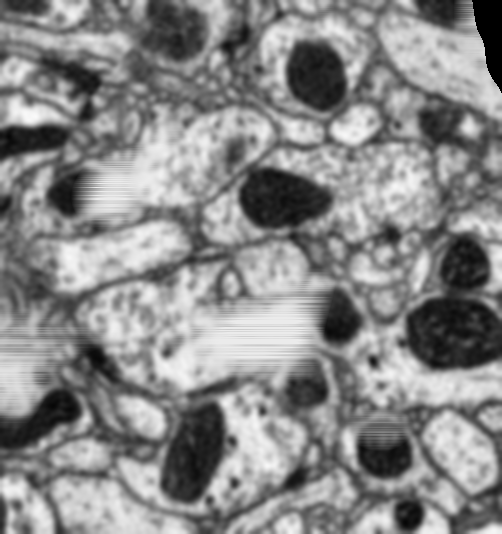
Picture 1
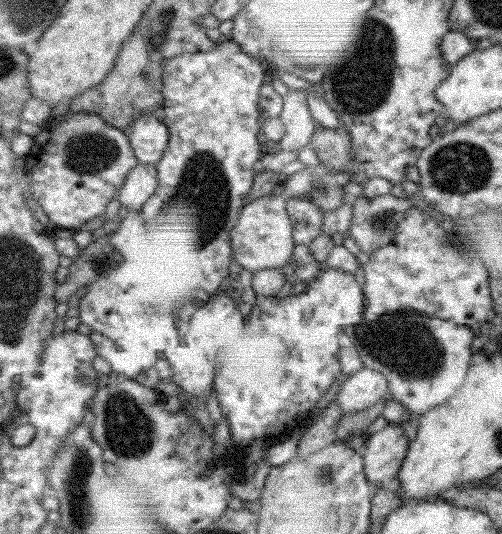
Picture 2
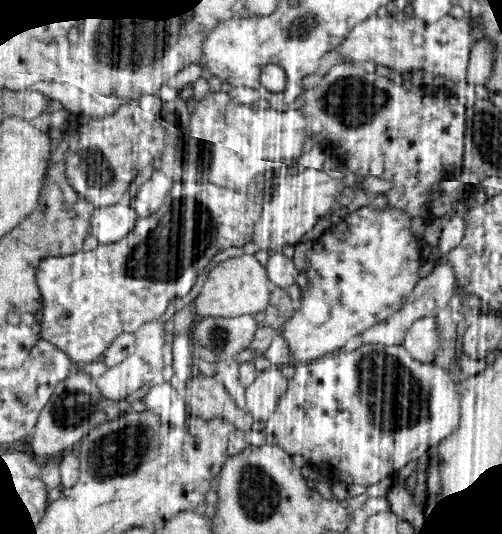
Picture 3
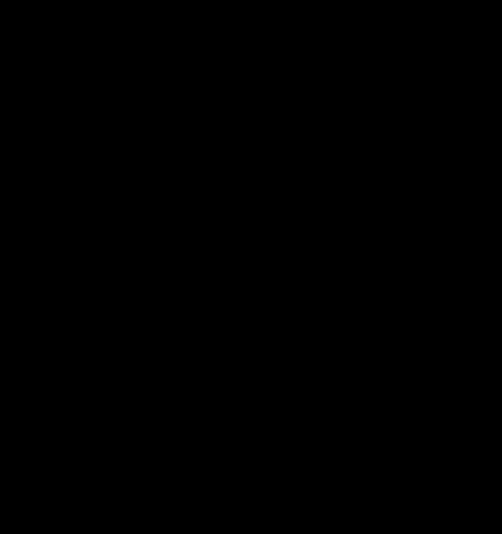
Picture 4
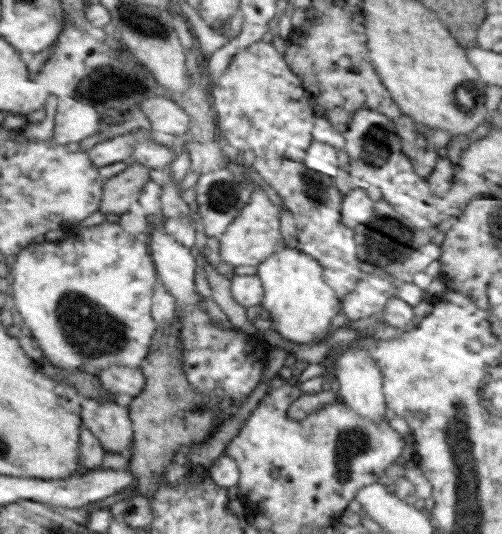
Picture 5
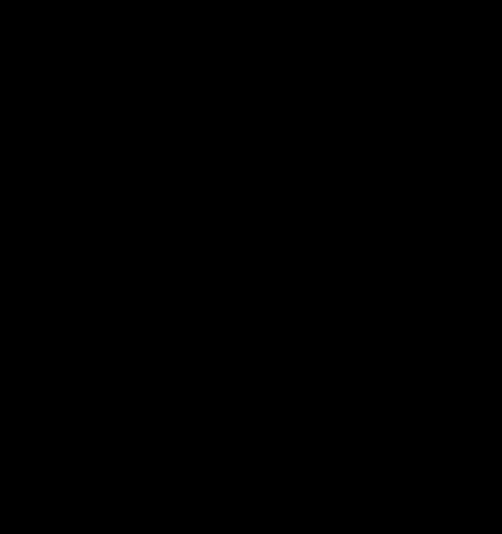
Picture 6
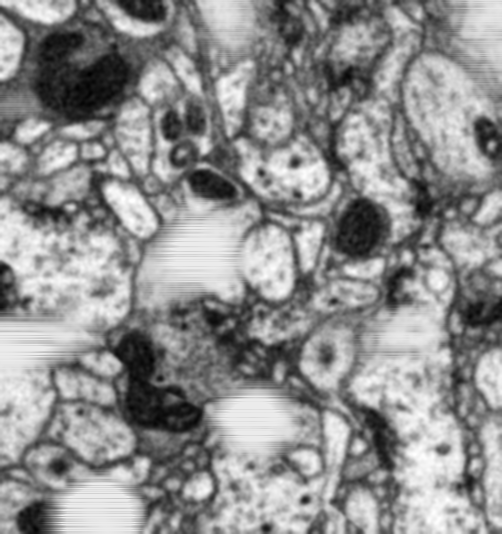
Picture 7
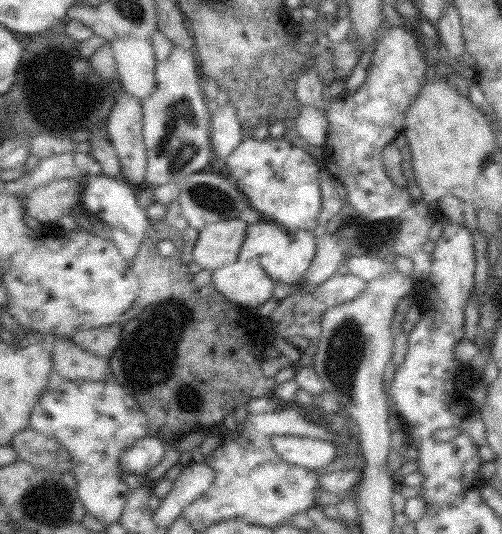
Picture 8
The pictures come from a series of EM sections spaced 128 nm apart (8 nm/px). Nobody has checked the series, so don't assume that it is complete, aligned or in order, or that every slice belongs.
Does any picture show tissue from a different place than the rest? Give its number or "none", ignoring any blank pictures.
none

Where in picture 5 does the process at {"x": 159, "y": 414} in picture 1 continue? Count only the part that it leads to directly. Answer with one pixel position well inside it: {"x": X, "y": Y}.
{"x": 116, "y": 379}

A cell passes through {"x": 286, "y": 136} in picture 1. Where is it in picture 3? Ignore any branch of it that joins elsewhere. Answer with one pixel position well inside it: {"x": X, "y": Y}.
{"x": 150, "y": 200}

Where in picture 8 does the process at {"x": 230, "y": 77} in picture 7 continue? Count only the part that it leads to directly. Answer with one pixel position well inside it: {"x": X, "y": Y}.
{"x": 226, "y": 134}

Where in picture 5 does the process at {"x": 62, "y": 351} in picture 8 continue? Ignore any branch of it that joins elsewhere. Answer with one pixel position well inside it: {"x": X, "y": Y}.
{"x": 110, "y": 424}

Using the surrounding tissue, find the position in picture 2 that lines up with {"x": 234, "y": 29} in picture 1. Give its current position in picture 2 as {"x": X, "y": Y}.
{"x": 16, "y": 224}

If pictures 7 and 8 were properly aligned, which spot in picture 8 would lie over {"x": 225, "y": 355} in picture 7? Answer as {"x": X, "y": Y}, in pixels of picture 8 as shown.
{"x": 246, "y": 356}

